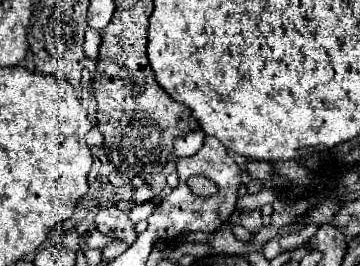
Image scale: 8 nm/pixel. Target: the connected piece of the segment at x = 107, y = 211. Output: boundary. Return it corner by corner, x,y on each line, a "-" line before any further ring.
118,206
102,208
96,214
96,230
104,232
108,236
118,236
128,245
131,245
137,238
134,222

